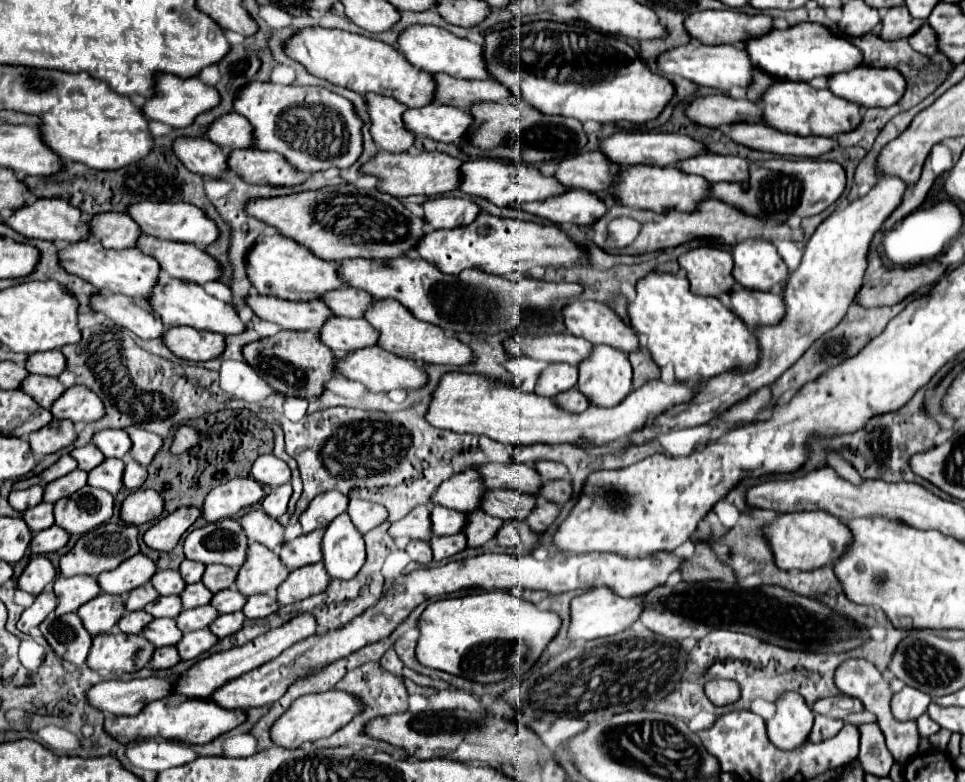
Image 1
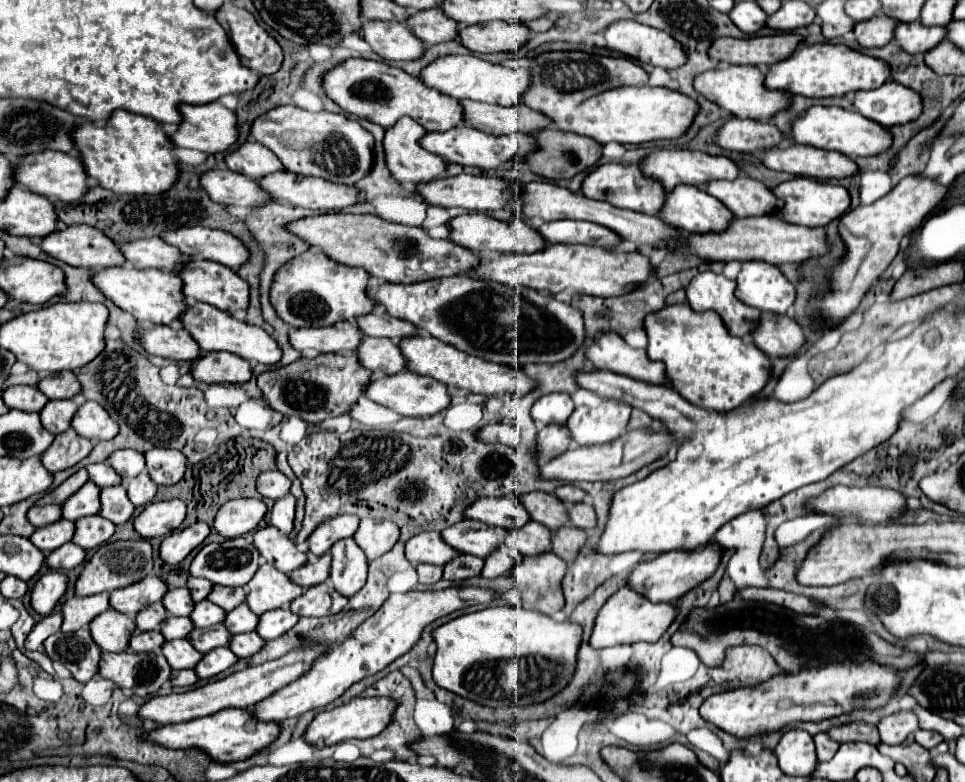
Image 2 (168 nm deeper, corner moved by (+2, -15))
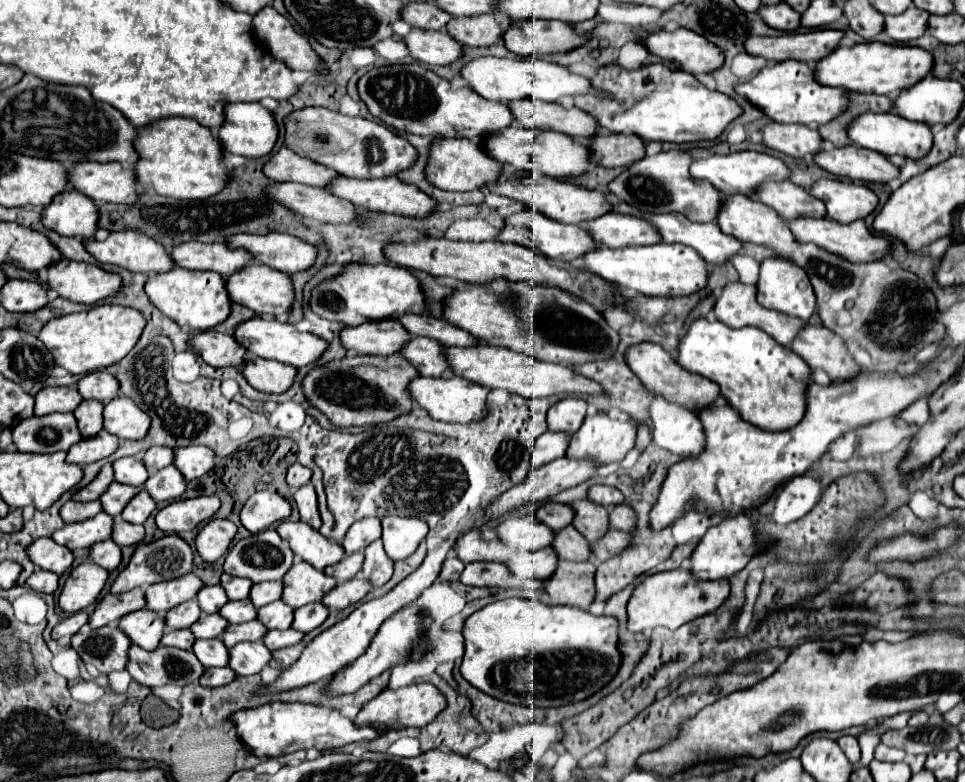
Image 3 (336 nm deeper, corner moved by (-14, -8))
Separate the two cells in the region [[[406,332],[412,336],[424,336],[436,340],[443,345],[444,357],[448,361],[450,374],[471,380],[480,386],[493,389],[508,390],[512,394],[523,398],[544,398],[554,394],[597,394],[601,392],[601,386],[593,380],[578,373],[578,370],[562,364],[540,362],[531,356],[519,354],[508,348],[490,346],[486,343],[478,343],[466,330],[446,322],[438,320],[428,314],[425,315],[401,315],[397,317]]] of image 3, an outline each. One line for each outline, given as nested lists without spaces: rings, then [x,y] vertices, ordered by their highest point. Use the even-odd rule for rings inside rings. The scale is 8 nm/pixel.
[[[428,314],[425,315],[401,315],[397,317],[406,332],[412,336],[424,336],[440,342],[440,345],[449,347],[472,347],[478,343],[466,330],[446,322],[438,320]]]
[[[476,343],[472,347],[443,346],[443,353],[448,361],[450,374],[471,380],[489,389],[502,388],[523,398],[544,398],[554,394],[581,394],[585,397],[601,392],[601,386],[598,383],[584,377],[572,367],[540,362],[531,356],[519,354],[504,347],[490,346],[486,343]]]

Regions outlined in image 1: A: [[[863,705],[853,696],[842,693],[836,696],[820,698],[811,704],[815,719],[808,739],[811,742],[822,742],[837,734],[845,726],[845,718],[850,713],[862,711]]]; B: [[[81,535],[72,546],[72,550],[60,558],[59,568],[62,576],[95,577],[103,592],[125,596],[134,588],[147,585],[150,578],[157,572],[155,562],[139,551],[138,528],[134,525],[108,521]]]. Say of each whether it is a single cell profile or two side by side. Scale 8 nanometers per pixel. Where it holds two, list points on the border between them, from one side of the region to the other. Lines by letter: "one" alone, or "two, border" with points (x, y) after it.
A: two, border (815, 715), (829, 715), (831, 717), (840, 717), (844, 720)
B: two, border (138, 551), (112, 570), (102, 571), (95, 577)

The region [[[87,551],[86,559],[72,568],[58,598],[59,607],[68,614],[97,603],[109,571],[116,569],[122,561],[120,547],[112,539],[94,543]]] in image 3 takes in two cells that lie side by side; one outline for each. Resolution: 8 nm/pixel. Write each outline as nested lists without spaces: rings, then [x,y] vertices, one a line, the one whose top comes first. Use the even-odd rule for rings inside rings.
[[[112,539],[94,543],[87,551],[86,560],[95,562],[109,571],[116,569],[122,561],[120,547]]]
[[[85,559],[72,568],[66,578],[58,598],[59,607],[68,614],[75,614],[97,603],[108,576],[109,570]]]

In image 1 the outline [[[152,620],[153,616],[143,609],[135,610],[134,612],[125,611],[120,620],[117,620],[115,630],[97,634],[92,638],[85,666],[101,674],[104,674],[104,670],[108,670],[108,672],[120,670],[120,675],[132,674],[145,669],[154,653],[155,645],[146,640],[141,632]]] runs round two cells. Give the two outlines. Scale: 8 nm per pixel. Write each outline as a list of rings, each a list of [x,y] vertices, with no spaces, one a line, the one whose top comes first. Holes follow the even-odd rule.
[[[143,609],[134,612],[125,611],[120,620],[117,620],[115,630],[125,632],[125,634],[141,634],[152,620],[153,616]]]
[[[113,630],[107,633],[97,634],[92,638],[91,648],[85,660],[85,666],[87,666],[90,670],[101,674],[104,674],[104,670],[108,670],[108,672],[116,672],[116,670],[120,670],[120,675],[125,673],[132,674],[139,672],[139,670],[145,669],[146,666],[148,666],[148,662],[150,662],[154,649],[155,645],[146,640],[142,633],[125,634],[125,632]]]

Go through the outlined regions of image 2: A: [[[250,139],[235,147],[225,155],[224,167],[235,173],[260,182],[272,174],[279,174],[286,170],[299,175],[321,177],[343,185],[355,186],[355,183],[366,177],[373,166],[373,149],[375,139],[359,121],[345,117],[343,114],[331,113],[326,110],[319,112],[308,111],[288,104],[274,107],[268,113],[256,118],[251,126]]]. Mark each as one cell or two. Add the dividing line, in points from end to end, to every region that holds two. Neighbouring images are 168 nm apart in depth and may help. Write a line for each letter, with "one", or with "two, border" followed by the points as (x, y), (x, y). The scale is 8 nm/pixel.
A: two, border (250, 139), (263, 144), (287, 169)

